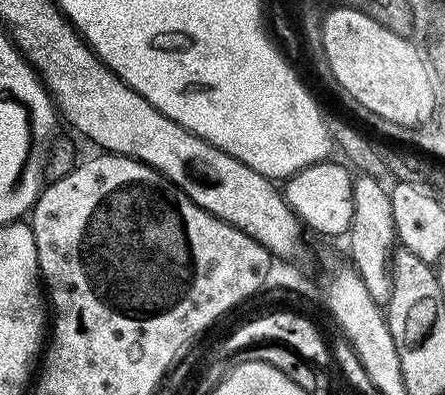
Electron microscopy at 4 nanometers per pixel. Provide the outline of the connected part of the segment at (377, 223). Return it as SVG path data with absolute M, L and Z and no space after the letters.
M358 174L354 178L354 195L352 204L352 224L348 231L350 238L350 257L355 270L357 270L360 279L368 288L368 293L372 300L379 304L385 304L390 300L392 292L392 259L396 249L396 235L394 232L394 221L392 220L392 200L390 191L379 181L379 179L368 176L367 174Z

